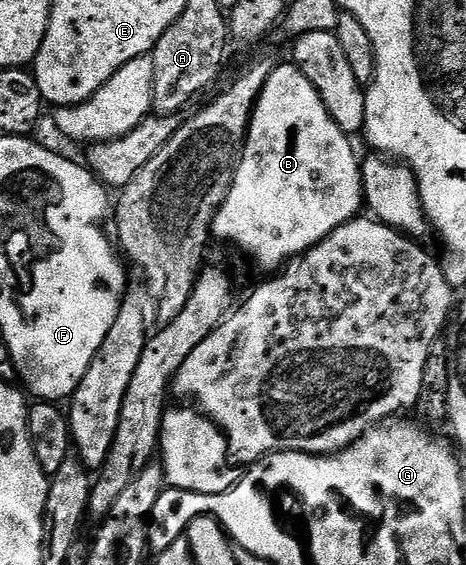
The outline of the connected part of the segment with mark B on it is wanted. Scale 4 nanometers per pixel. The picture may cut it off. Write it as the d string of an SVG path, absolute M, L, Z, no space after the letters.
M279 63L277 70L264 82L264 90L254 104L254 113L250 116L250 128L246 131L246 144L242 147L241 157L234 169L234 181L228 190L226 201L218 207L218 212L214 215L213 239L215 241L223 240L226 244L235 244L244 255L251 256L266 271L266 274L274 274L289 264L294 257L301 256L303 252L316 246L324 238L328 238L328 234L332 234L332 230L355 219L361 213L358 211L363 211L364 197L360 156L354 153L354 144L350 140L353 139L348 133L340 130L340 126L336 126L336 122L332 122L332 114L328 114L324 102L320 102L320 94L316 94L316 86L312 86L312 82L308 82L308 78L304 78L304 74L294 63Z

